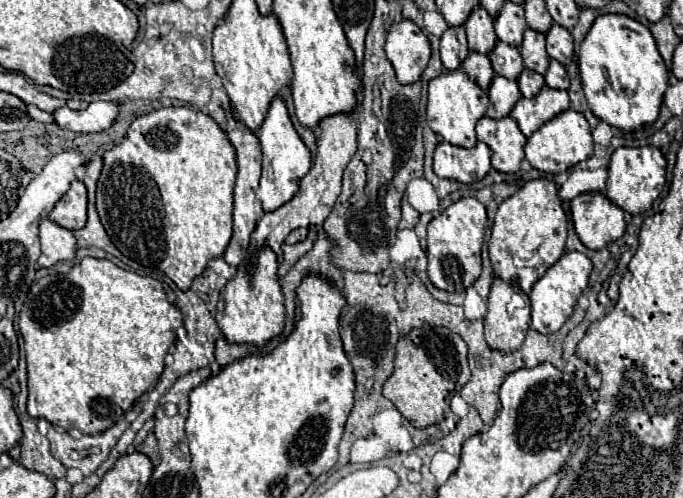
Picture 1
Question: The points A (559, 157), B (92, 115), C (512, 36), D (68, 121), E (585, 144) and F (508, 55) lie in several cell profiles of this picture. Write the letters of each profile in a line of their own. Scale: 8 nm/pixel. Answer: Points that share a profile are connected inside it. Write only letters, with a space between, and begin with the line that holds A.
A E
B D
C
F

